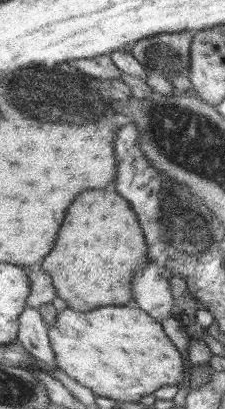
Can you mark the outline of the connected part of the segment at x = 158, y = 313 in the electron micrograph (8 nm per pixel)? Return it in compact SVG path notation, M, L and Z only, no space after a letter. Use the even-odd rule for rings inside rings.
M144 263L142 269L134 275L132 297L136 301L136 307L140 307L156 321L174 316L170 312L172 295L169 279L172 276L164 267L154 267L150 263Z

